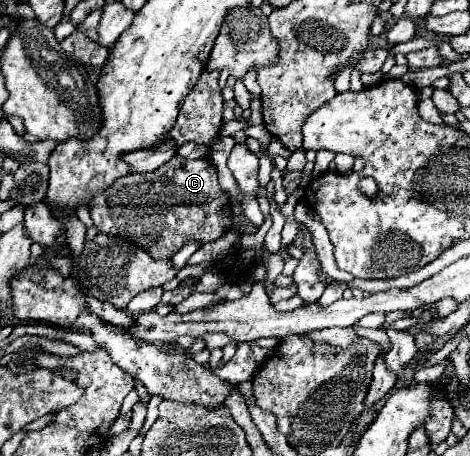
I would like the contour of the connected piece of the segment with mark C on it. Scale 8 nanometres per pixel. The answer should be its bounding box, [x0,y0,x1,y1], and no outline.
[89,154,233,260]

